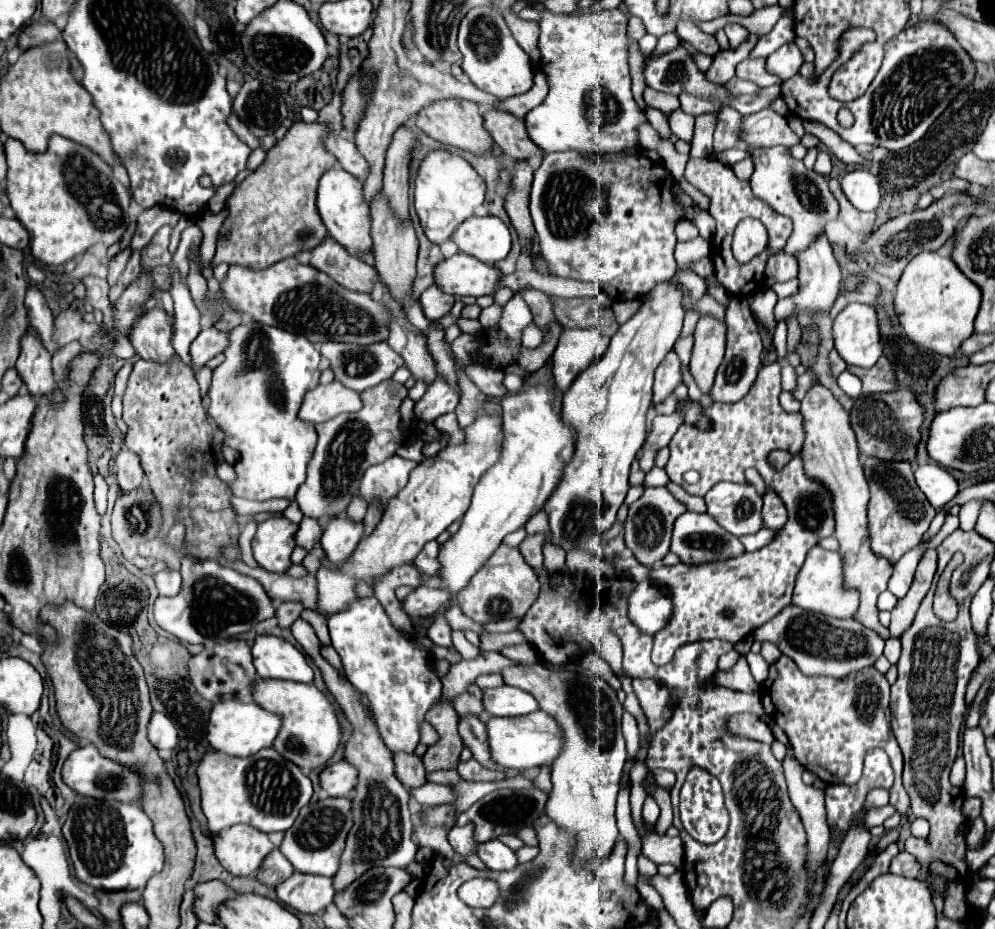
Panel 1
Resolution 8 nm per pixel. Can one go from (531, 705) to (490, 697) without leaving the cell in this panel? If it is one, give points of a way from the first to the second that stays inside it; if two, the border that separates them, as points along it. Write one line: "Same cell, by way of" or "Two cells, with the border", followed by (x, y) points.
Same cell, by way of (498, 708)

